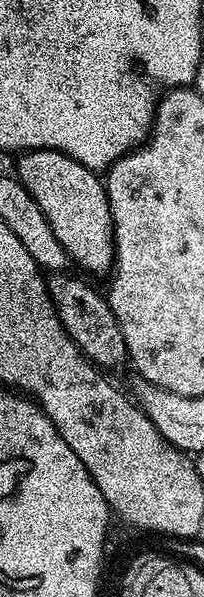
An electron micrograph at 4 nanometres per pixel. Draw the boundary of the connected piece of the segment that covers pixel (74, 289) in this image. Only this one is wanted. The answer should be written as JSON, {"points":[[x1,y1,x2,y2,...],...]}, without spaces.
{"points":[[71,271,52,272,47,277,47,290,65,331,73,338,75,346,83,352,84,357,104,370,128,364,129,354,121,323,117,315,113,315,111,304,100,290,98,293,89,282,74,277]]}

